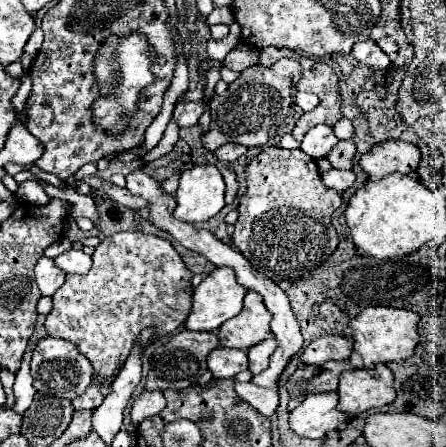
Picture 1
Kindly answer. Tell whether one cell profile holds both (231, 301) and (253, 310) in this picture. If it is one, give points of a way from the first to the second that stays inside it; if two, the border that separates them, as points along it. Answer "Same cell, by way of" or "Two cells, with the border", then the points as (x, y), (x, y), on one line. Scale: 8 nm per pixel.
Two cells, with the border (216, 331), (219, 331), (219, 328), (227, 320), (231, 320), (231, 318), (234, 318), (241, 312), (248, 291)

